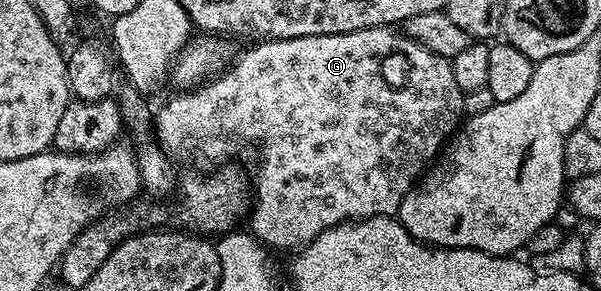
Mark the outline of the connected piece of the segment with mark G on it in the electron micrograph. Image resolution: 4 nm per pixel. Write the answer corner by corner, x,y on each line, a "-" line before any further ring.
381,27
379,29
363,29
362,31
350,31
342,35
302,35
294,39
282,39
281,41
261,40
253,49
248,49
244,54
237,56
232,64
224,70
223,73
217,73
215,77
207,80
202,85
197,85
187,91
177,92
177,97
172,97
159,110
154,113
154,137
158,142
159,148
167,153
169,158
176,157
201,157
204,161
224,161
227,157
240,157
248,148
256,149
256,181
254,177
254,196
250,201
250,221
252,217
252,227
250,233
260,241
261,245
269,250
275,249
292,249
291,251
299,251
304,246
309,245
315,237
322,235
322,231
326,231
330,227
340,225
344,221
361,221
367,217
390,217
399,214
402,199
410,192
411,189
421,180
422,174
429,168
430,162
445,148
446,142
457,132
458,126
464,117
464,92
458,87
458,83
454,83
454,71
452,70
452,62
447,57
439,57
434,51
430,51
426,47
422,47
420,42
415,41
413,37
408,36
403,31
397,31
392,27

